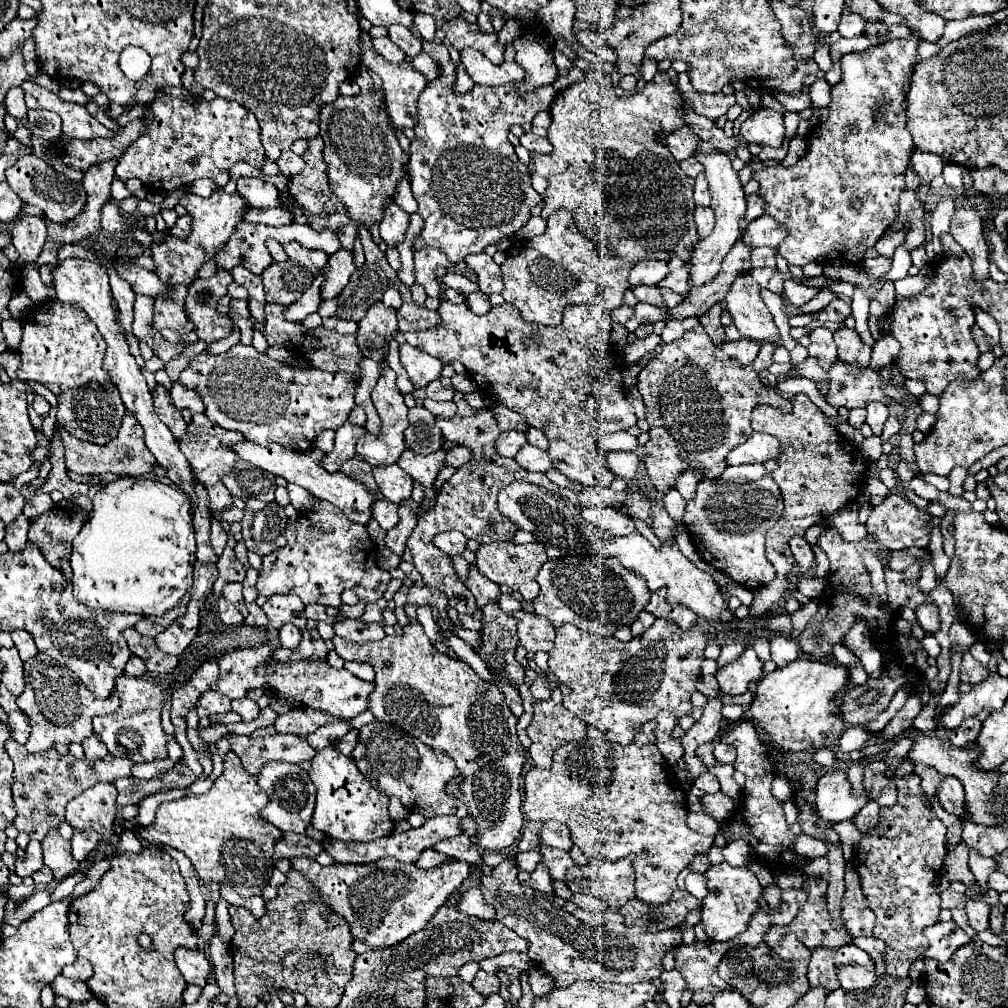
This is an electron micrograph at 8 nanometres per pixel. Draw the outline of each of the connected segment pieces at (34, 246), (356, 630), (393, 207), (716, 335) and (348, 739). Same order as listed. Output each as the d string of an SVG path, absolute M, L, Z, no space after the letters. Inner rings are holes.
M20 216L10 228L12 244L26 264L38 260L44 240L46 240L46 222L34 216Z
M342 616L342 622L334 624L334 632L336 636L342 636L352 642L376 642L386 636L382 624L378 622L364 622L362 618L352 620L344 616Z
M390 202L384 220L380 222L380 238L388 248L396 248L404 240L408 224L410 224L410 216L398 204Z
M714 304L708 312L704 312L698 320L700 324L704 326L704 330L708 332L708 336L712 336L712 340L716 344L724 342L726 340L726 334L724 334L724 328L720 324L720 314L722 314L722 306L720 304Z
M352 730L344 738L340 738L338 744L336 744L336 750L342 752L344 756L350 756L352 750L354 750L354 746L356 746L356 734L358 734L358 730Z

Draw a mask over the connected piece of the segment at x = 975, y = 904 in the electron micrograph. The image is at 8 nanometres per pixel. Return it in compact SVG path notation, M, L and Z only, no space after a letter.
M968 900L966 914L968 914L968 924L970 924L976 932L988 930L988 926L990 926L990 922L988 922L990 906L988 906L988 904L984 904L984 902L980 902L980 900Z

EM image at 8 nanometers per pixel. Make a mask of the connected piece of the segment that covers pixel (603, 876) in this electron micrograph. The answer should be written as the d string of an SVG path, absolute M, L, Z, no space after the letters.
M630 858L618 862L588 860L586 866L580 866L578 876L576 866L570 868L564 882L572 892L602 898L616 908L634 898L634 870Z

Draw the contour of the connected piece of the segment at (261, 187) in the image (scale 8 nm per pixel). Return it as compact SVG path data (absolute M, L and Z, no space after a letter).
M238 178L238 192L256 208L274 208L280 206L278 188L262 178Z

